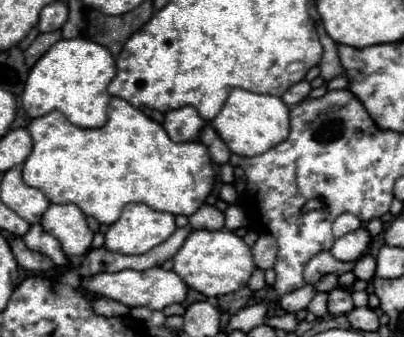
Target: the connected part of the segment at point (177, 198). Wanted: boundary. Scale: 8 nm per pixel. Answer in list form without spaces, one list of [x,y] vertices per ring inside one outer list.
[[[119,97],[111,99],[109,121],[101,129],[75,127],[59,111],[33,119],[27,129],[33,137],[33,151],[23,163],[23,181],[29,187],[41,189],[51,203],[75,203],[85,215],[95,217],[99,223],[105,225],[115,223],[127,203],[145,203],[155,211],[189,217],[201,205],[205,205],[205,199],[209,197],[214,186],[215,171],[209,151],[207,147],[203,147],[203,143],[171,141],[159,123],[155,123],[143,111]]]

